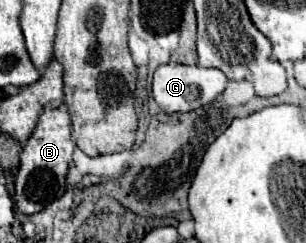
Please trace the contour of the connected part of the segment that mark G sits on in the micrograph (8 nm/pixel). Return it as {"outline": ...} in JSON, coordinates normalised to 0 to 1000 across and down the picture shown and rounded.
{"outline":[[[539,259],[500,300],[500,399],[513,432],[539,465],[631,457],[663,432],[696,424],[742,358],[742,317],[716,284],[670,284],[650,267],[592,267],[592,259]]]}

